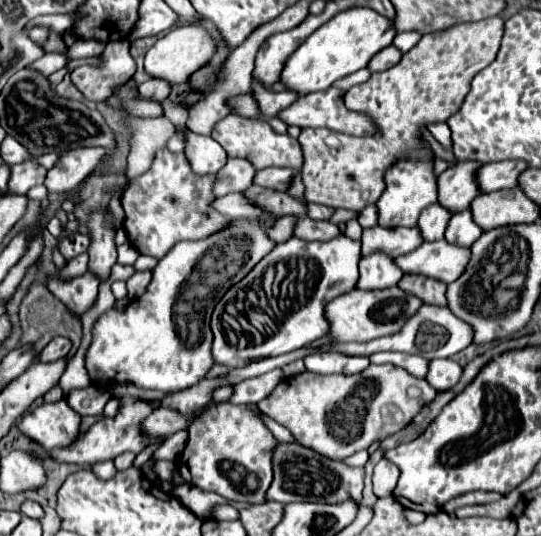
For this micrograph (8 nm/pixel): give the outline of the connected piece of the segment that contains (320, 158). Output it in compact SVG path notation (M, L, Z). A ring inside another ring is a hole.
M488 17L452 27L444 35L424 35L414 49L402 55L398 65L382 73L372 73L366 83L346 91L346 107L368 115L380 129L376 135L352 137L330 129L302 129L298 141L304 151L300 175L306 187L306 201L356 213L376 203L384 191L384 171L388 165L406 155L430 155L420 127L434 121L448 121L460 109L474 75L496 59L502 31L504 21Z

